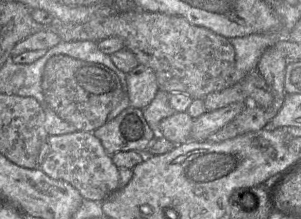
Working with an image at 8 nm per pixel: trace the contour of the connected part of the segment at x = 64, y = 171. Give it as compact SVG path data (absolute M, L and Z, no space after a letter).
M92 132L48 135L39 152L39 169L55 180L72 185L84 199L101 203L120 187L119 168Z

